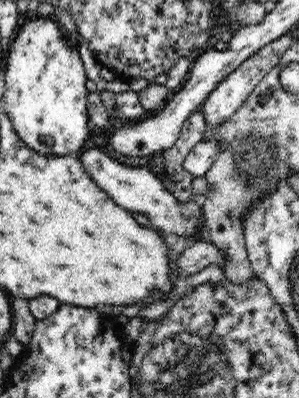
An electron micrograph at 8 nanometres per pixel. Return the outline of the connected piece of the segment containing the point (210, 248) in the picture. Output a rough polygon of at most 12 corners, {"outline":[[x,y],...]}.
{"outline":[[208,240],[181,252],[178,272],[197,274],[209,264],[219,267],[227,253]]}

